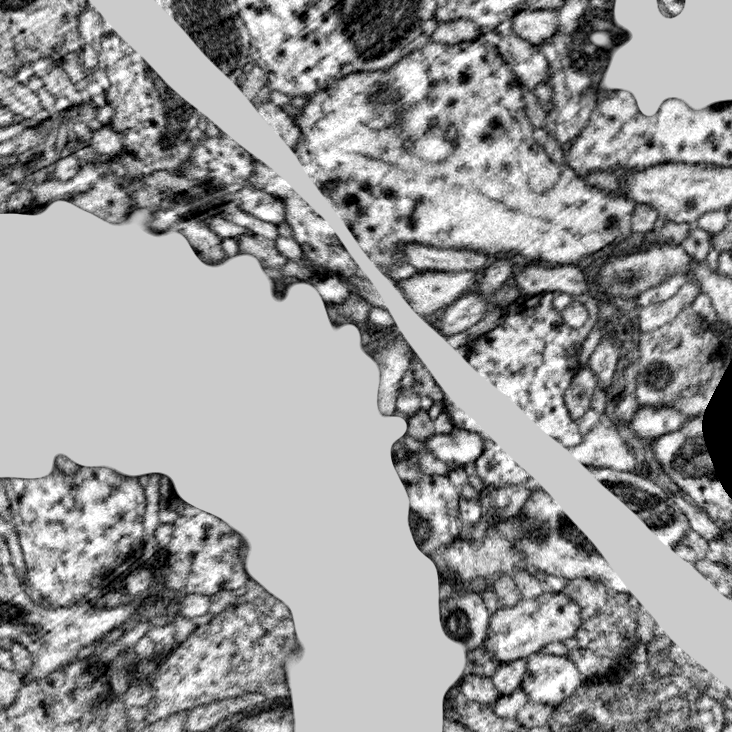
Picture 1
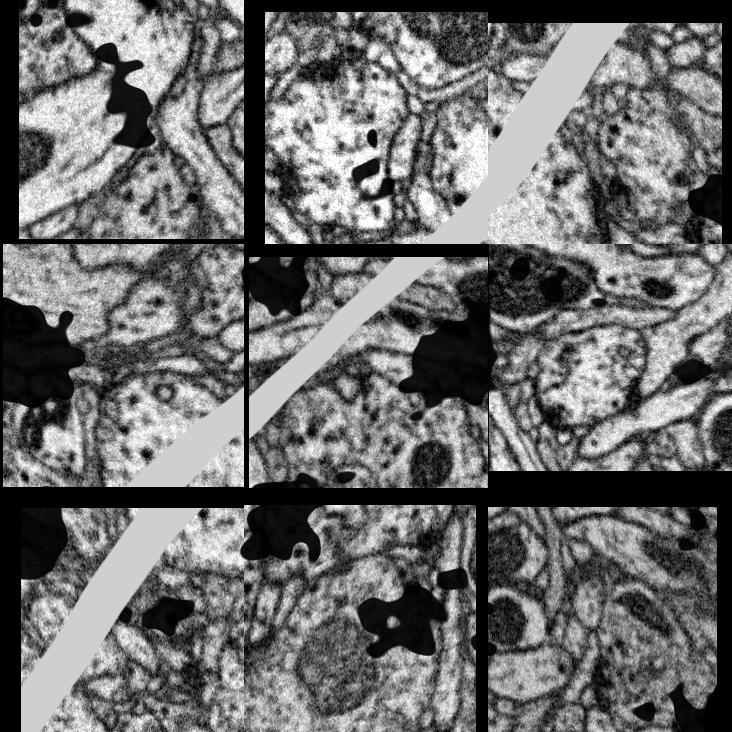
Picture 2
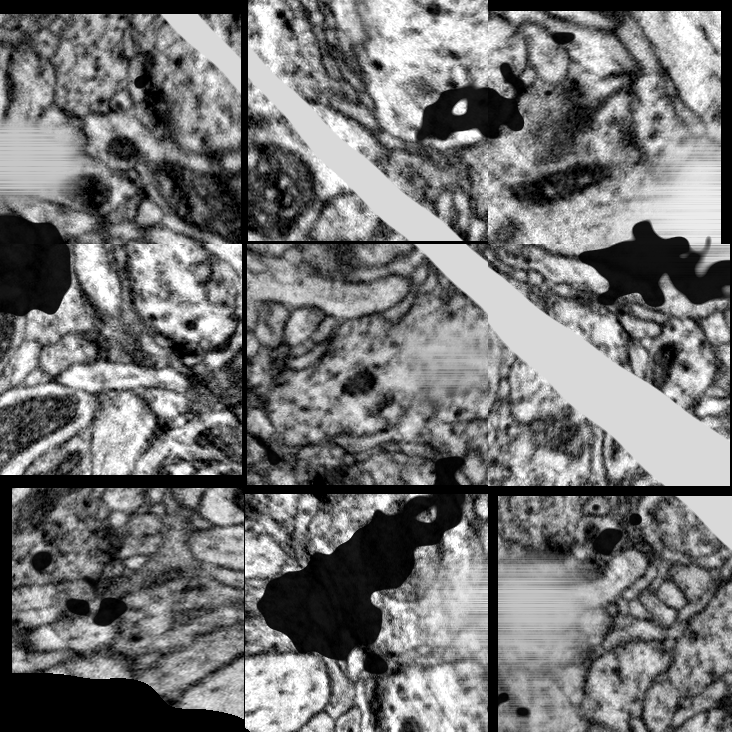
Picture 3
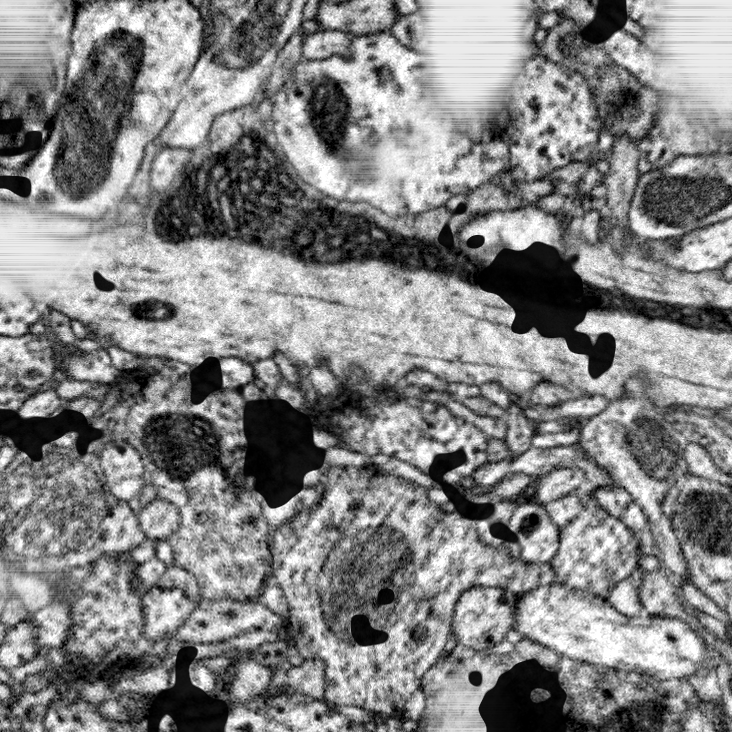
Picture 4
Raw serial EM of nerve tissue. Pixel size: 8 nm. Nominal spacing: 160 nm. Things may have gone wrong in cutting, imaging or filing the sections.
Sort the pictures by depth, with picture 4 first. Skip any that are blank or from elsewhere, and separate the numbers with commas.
4, 3, 2, 1

